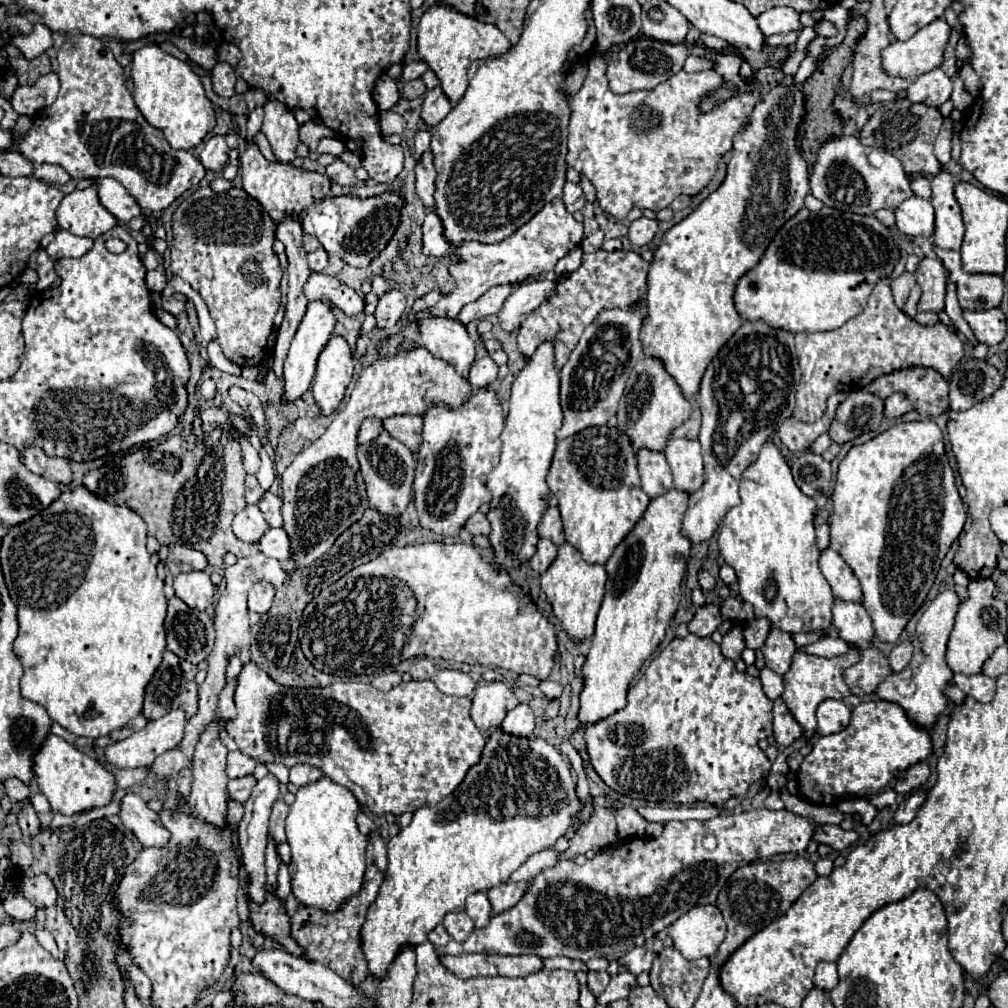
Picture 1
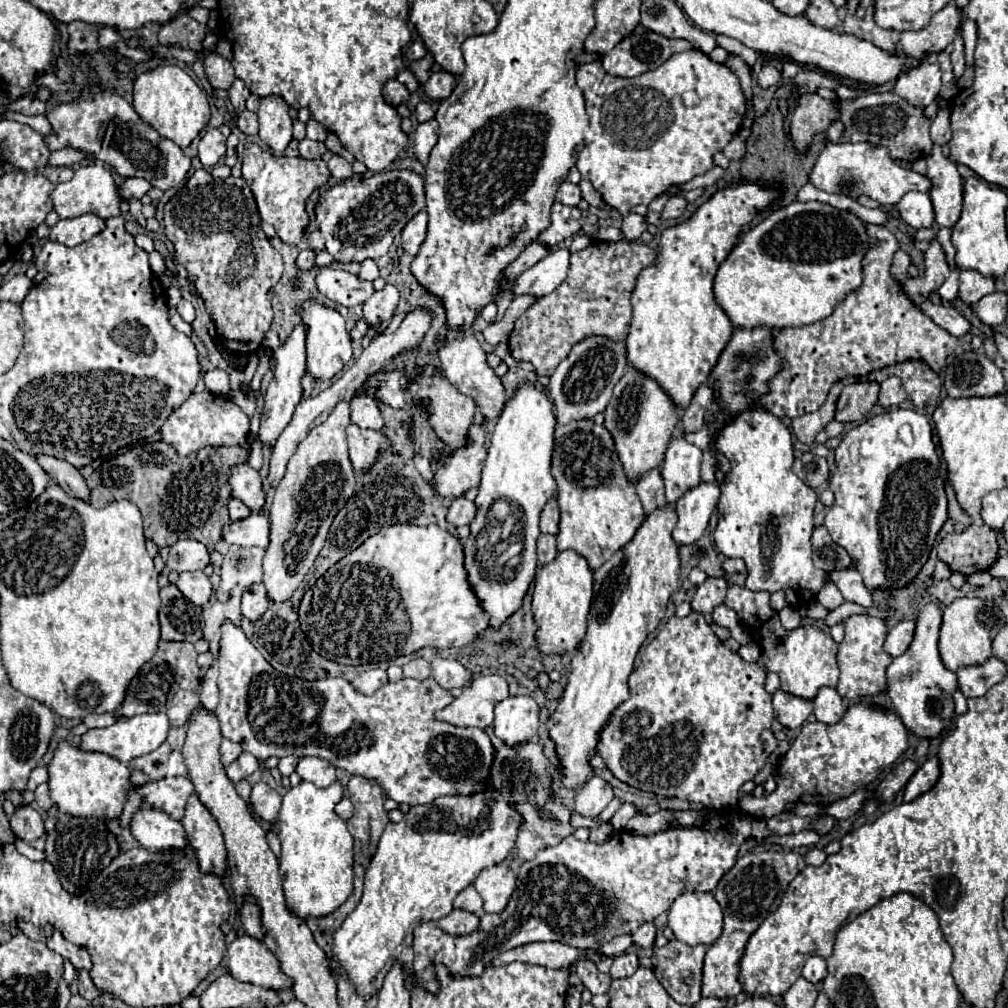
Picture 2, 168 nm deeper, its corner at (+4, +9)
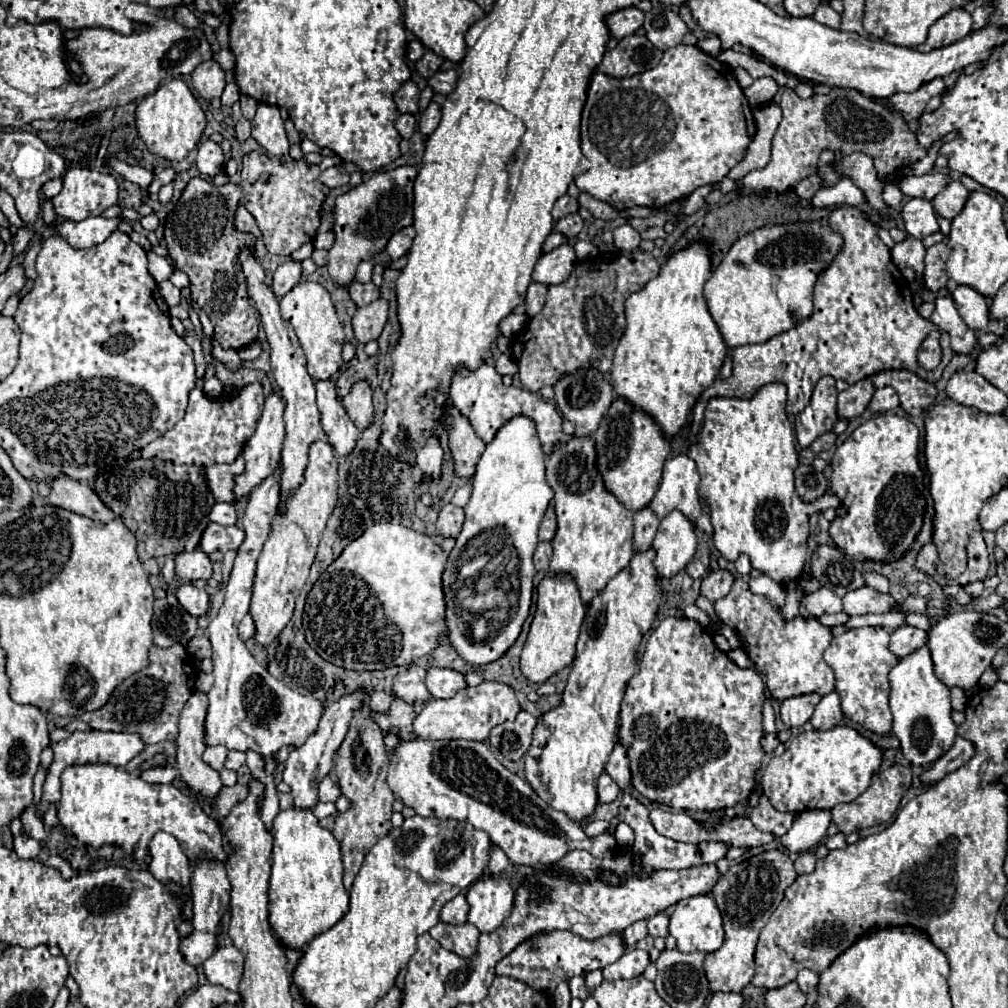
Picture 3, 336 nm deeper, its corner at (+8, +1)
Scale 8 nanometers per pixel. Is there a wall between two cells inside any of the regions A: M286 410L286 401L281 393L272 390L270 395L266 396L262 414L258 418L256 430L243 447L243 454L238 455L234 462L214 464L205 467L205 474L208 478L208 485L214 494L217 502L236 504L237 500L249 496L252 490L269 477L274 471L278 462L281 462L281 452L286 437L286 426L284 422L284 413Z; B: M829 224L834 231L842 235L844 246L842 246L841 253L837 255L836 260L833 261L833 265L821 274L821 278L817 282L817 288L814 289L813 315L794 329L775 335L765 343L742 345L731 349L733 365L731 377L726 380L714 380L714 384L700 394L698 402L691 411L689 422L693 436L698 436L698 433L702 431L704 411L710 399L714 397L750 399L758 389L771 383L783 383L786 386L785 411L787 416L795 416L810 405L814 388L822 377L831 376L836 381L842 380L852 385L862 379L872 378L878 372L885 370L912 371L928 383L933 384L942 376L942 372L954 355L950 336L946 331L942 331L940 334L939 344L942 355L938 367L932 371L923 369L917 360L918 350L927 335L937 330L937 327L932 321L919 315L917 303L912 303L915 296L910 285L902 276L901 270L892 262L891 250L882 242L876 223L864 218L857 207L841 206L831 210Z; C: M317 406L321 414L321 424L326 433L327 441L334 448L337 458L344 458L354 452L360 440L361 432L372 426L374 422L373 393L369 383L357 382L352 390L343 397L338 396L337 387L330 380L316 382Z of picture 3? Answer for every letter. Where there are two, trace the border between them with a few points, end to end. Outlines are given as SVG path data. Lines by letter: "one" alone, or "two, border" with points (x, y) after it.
A: two, border (243, 454), (244, 471), (234, 480), (233, 487), (237, 499)
B: one
C: two, border (340, 397), (340, 402), (347, 417), (360, 432)

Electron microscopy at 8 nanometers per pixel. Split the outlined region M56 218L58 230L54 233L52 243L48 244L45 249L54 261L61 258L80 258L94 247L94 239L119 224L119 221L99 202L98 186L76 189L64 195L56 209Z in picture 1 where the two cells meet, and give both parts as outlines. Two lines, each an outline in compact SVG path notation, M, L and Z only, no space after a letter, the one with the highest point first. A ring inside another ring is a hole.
M98 186L76 189L64 195L56 209L56 218L58 229L92 241L119 224L99 202Z
M58 229L45 252L52 260L58 261L61 258L80 258L93 247L94 241L91 238L83 238L71 234L68 230Z

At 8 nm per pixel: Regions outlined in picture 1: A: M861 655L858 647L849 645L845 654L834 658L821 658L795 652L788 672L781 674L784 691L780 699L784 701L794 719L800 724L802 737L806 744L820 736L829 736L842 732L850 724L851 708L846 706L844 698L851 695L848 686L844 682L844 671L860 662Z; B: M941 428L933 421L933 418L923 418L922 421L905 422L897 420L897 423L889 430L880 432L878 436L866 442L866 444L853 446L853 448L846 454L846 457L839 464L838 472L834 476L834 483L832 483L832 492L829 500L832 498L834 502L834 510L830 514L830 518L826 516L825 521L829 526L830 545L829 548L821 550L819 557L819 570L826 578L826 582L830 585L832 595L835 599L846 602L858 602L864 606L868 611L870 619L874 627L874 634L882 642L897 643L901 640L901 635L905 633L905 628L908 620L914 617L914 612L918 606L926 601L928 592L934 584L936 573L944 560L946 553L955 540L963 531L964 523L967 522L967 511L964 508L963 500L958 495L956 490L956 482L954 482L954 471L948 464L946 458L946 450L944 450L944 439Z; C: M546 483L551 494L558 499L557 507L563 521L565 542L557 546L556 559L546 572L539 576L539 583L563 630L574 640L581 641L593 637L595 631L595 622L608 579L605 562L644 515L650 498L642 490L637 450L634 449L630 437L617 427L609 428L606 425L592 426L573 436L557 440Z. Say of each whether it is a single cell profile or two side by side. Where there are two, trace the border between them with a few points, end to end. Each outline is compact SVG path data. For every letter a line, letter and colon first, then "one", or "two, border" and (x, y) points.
A: two, border (842, 700), (827, 698), (817, 706), (815, 709), (817, 734)
B: two, border (829, 547), (843, 559), (858, 580), (861, 603)
C: two, border (565, 542), (571, 543), (589, 563), (604, 565)

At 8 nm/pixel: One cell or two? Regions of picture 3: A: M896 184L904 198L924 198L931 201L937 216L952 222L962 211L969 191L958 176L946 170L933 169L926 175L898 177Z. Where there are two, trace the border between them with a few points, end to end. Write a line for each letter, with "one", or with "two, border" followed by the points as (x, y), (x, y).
A: two, border (952, 175), (950, 180), (931, 201)

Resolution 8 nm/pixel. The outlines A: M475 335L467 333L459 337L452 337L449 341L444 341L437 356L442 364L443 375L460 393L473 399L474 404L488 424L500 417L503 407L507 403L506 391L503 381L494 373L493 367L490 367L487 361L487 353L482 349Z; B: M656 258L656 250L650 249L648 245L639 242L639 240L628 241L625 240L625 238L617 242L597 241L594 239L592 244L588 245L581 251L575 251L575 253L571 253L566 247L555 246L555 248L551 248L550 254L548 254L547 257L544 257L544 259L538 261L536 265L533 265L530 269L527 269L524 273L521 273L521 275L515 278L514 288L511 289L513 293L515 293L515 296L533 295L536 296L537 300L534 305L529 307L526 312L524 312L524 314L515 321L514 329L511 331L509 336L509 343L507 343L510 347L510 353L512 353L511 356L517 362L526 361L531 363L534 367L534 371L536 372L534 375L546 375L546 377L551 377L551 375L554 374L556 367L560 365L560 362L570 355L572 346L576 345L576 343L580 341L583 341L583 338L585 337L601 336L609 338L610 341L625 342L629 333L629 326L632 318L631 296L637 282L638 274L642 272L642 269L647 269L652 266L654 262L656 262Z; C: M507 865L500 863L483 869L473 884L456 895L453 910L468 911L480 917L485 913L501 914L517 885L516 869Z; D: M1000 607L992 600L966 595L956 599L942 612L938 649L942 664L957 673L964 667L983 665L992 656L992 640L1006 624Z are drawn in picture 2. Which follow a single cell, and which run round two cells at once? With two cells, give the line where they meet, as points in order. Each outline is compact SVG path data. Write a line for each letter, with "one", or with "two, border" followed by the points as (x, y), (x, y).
A: one
B: two, border (571, 253), (568, 259), (567, 274), (562, 282), (549, 293), (537, 298)
C: two, border (473, 884), (472, 886), (481, 897), (482, 909), (485, 912)
D: one

